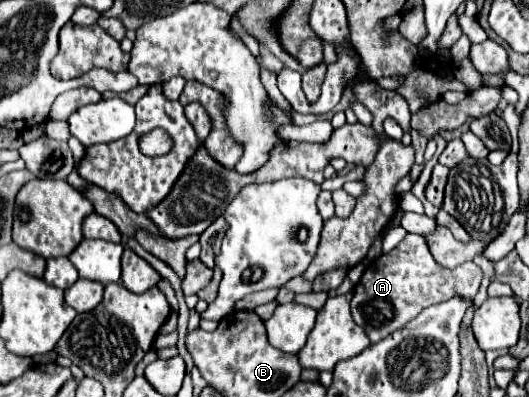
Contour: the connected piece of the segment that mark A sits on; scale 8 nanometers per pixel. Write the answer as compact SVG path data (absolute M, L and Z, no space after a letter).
M409 233L393 251L383 253L367 267L355 287L351 313L355 323L365 329L369 341L377 343L395 329L403 329L403 325L417 317L417 313L421 313L425 307L447 301L453 295L475 297L481 279L483 271L473 261L467 261L455 269L441 267L433 261L425 239Z

